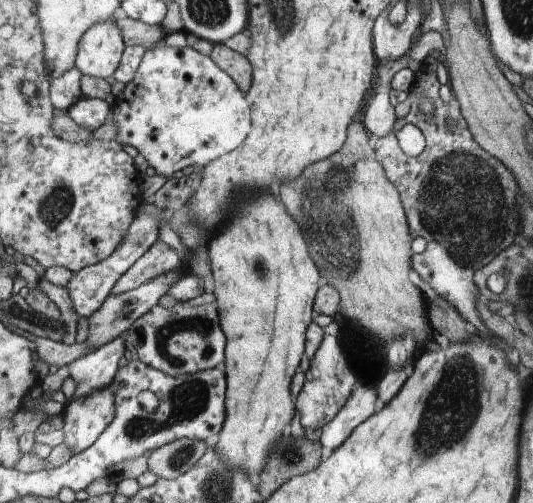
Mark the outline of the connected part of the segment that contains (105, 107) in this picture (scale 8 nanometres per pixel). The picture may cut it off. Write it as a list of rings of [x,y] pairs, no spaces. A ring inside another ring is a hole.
[[[82,97],[67,113],[70,118],[78,124],[83,126],[86,130],[98,130],[100,126],[106,124],[106,120],[111,114],[111,100],[92,99]]]

